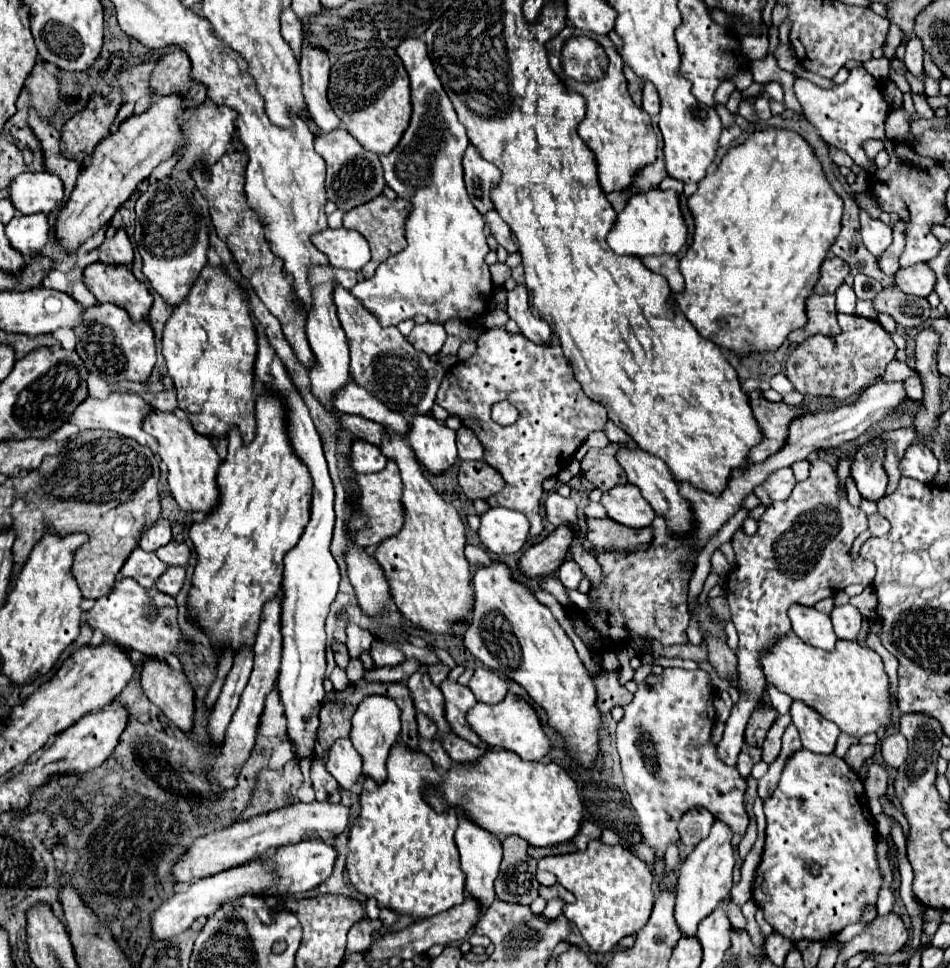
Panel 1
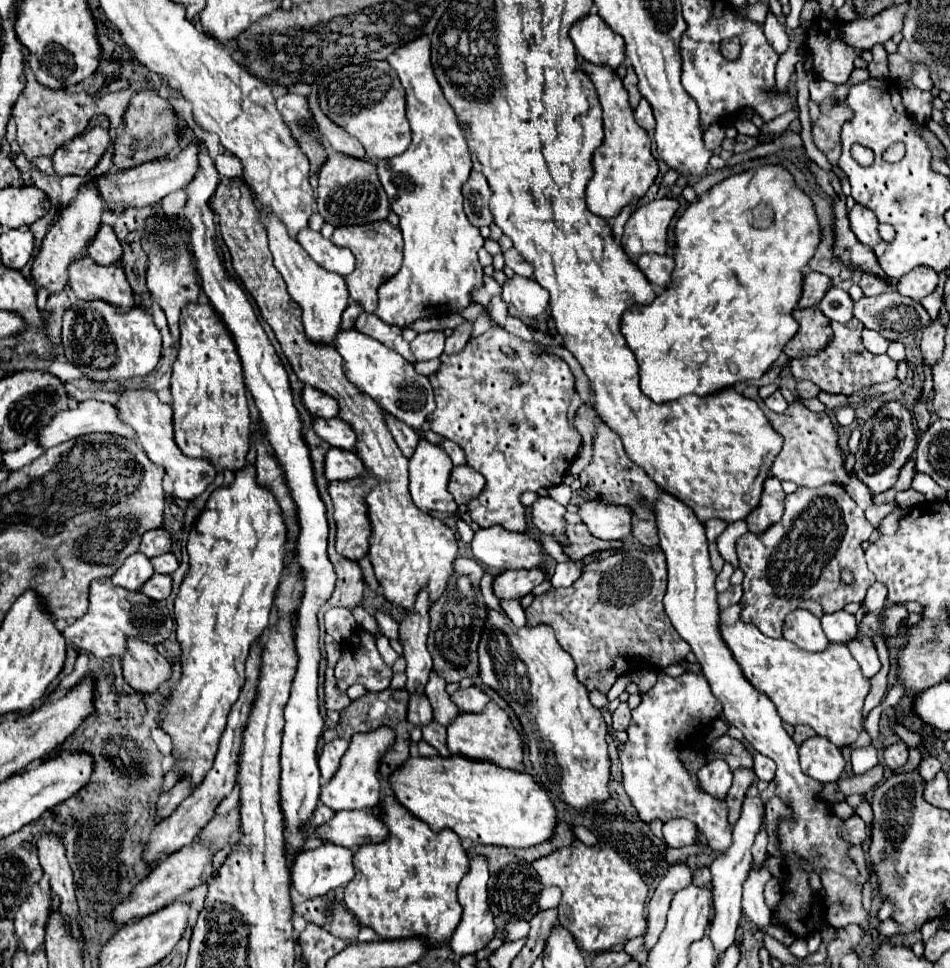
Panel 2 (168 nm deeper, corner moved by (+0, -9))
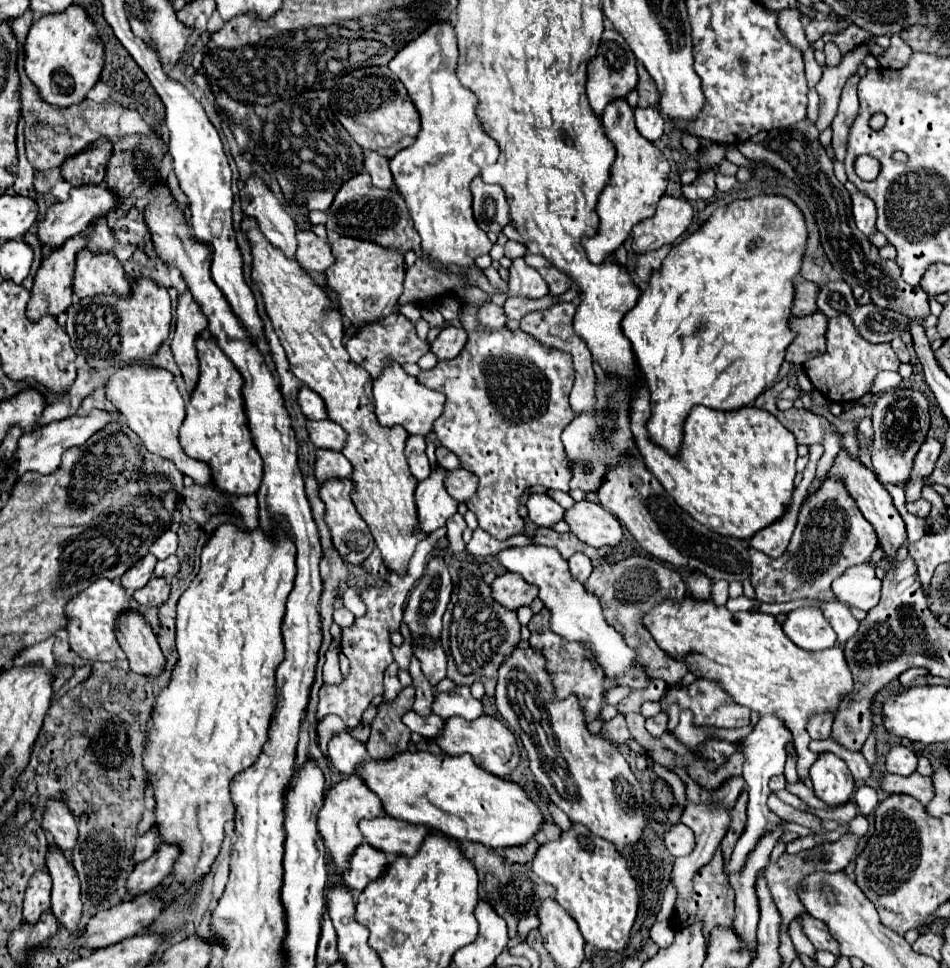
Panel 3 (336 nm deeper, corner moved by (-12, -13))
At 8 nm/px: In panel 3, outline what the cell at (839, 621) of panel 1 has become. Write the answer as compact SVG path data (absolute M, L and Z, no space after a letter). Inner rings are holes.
M812 602L812 606L820 606L824 618L830 622L834 632L838 634L838 644L844 646L850 638L856 636L860 622L850 614L850 608L844 602Z

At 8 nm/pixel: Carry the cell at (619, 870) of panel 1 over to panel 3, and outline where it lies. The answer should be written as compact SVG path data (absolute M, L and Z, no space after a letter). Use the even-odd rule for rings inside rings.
M574 824L574 828L570 832L564 832L558 842L548 842L538 850L532 862L532 872L538 874L546 884L556 888L556 902L564 910L568 910L568 914L578 922L580 932L590 946L598 950L612 950L612 952L620 952L626 948L630 940L630 930L638 916L640 894L638 894L636 878L630 874L624 856L616 850L612 842L594 836L582 824Z

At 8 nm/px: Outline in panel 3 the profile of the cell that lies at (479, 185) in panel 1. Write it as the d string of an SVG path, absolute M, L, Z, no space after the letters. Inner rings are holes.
M474 178L470 184L474 196L474 218L484 232L500 232L508 222L508 202L504 190L498 184L486 184L482 178Z

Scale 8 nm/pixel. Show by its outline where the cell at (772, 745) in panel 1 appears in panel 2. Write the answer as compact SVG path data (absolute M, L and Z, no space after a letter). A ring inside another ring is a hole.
M754 752L754 754L752 754L752 758L754 758L754 772L756 772L756 776L758 776L760 780L770 782L770 780L774 778L776 764L772 764L772 760L770 760L770 758L766 758L766 756L758 754L758 752Z

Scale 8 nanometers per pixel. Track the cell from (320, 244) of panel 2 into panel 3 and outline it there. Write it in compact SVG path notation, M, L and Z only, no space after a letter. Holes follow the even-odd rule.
M298 230L296 260L308 272L324 272L332 266L334 254L326 240L320 240L312 230Z

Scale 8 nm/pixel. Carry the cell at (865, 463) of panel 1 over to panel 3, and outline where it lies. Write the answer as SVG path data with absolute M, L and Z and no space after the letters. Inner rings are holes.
M898 388L894 392L882 394L872 410L872 422L874 422L874 444L872 444L872 468L876 478L882 484L900 484L908 482L914 458L926 440L926 432L930 426L928 416L928 400L922 392Z

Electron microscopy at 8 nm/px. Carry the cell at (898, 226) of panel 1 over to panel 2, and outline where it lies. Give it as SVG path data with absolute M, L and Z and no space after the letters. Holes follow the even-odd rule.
M862 274L858 286L862 288L864 296L876 296L876 294L880 294L880 292L884 292L888 288L888 284L882 278L872 276L872 274Z

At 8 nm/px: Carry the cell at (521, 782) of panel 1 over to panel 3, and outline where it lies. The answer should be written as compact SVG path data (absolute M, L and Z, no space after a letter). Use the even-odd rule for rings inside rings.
M402 752L400 756L394 756L384 762L370 760L364 768L358 770L358 774L364 778L368 788L378 794L382 800L382 806L388 816L406 820L412 824L424 824L432 830L440 830L442 834L456 838L456 840L468 840L468 842L480 842L492 850L506 850L512 846L522 846L530 838L536 836L536 832L544 824L544 816L536 802L528 796L528 792L510 780L502 780L480 766L472 762L468 754L462 756L448 756L448 754L430 754L430 752Z

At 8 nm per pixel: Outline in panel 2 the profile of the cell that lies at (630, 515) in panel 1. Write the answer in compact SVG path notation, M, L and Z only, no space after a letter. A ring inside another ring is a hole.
M590 500L578 504L578 516L588 526L590 534L600 540L622 540L632 534L632 512L624 506Z

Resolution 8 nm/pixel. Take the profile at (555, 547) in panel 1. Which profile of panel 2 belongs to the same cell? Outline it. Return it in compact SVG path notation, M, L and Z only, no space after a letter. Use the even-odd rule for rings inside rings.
M538 568L532 570L514 570L514 572L502 572L494 578L492 582L492 590L496 594L496 598L522 598L526 594L530 594L540 582L544 582L544 572Z

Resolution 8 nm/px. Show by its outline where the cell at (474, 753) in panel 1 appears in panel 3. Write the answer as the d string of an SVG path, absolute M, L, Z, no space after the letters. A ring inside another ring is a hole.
M408 712L404 714L404 724L412 730L412 732L418 732L422 734L424 738L436 738L442 734L444 730L444 718L436 716L436 714L430 714L430 716L418 716L416 712Z

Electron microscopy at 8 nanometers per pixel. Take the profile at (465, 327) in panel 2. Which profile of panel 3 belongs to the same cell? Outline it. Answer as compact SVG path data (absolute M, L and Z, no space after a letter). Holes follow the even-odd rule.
M486 304L478 310L478 322L484 328L502 328L506 324L504 310L496 304Z

